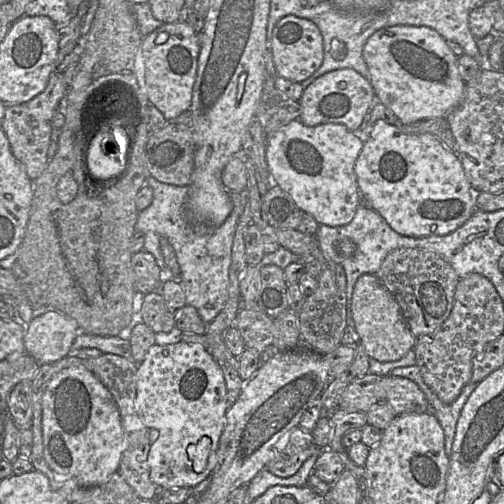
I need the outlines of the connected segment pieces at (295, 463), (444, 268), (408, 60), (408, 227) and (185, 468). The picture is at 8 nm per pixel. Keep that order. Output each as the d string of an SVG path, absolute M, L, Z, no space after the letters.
M297 426L292 429L286 447L267 463L265 469L282 478L290 477L318 451L321 451L321 447L316 444L312 431L304 431Z
M401 248L390 252L376 276L394 296L416 339L435 332L448 318L460 279L451 264L440 254L422 248Z
M396 25L380 29L367 40L363 58L375 95L404 125L431 118L446 118L463 100L466 83L458 70L458 57L451 51L447 41L432 28Z
M377 120L355 162L361 196L397 233L407 237L445 236L463 225L476 210L476 192L468 181L458 155L430 133L405 133Z
M183 341L155 343L142 362L137 364L135 411L149 431L159 432L147 454L150 478L159 489L194 488L211 476L217 464L219 442L226 426L226 413L230 408L223 372L205 346Z

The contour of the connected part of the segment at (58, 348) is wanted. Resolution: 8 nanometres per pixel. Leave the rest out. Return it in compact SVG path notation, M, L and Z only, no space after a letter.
M48 310L25 326L24 345L26 352L40 365L49 364L68 356L75 338L82 333L74 318Z

